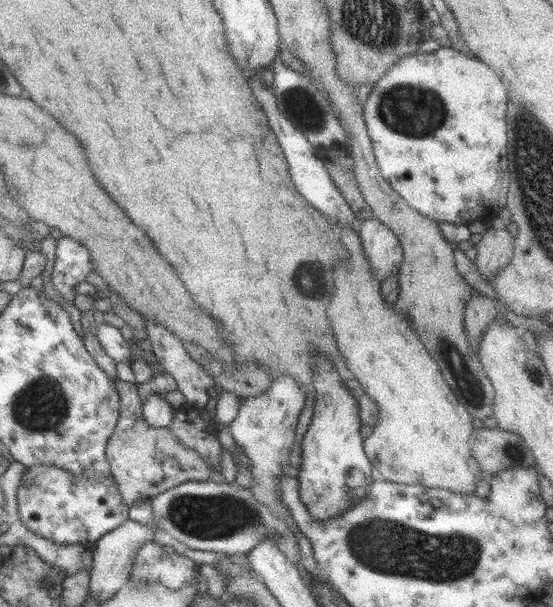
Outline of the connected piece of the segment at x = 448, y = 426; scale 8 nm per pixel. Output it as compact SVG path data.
M331 223L332 227L336 228L339 231L340 241L344 244L344 247L348 250L349 258L346 261L341 261L339 265L335 267L335 272L333 275L334 280L334 291L336 293L332 297L332 301L328 303L328 309L326 309L326 315L330 319L330 327L334 331L334 337L336 337L336 349L342 353L341 357L346 359L346 367L350 369L350 376L354 375L353 379L358 379L360 387L366 387L364 393L370 395L378 409L380 409L378 414L378 419L376 424L373 426L371 434L369 434L366 439L363 441L363 451L366 455L366 458L370 461L370 466L374 467L382 479L404 485L423 485L424 487L438 488L438 489L447 489L452 493L459 493L460 495L465 495L465 493L473 493L478 485L478 482L485 476L478 463L474 461L472 457L471 450L471 433L473 432L472 428L472 418L470 414L464 409L464 406L460 406L460 403L456 400L456 397L452 394L452 391L448 388L448 385L444 382L443 377L441 376L440 371L438 370L438 365L432 360L432 357L428 355L423 347L422 341L414 334L414 330L410 328L410 323L404 319L404 316L400 316L393 306L387 305L383 300L383 297L380 293L380 284L369 271L368 262L365 260L365 255L363 254L361 248L361 241L359 235L356 232L357 224L355 226L349 225L349 227L336 227L336 224Z

